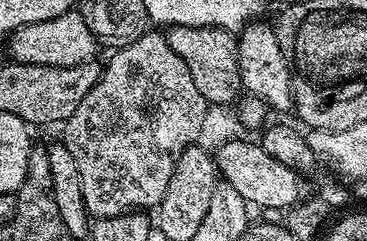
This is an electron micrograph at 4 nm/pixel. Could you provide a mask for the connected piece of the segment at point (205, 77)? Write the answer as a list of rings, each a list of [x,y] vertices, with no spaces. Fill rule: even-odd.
[[[169,27],[166,37],[170,49],[186,62],[199,93],[211,104],[231,105],[236,95],[241,95],[240,67],[236,53],[237,37],[221,28]]]

